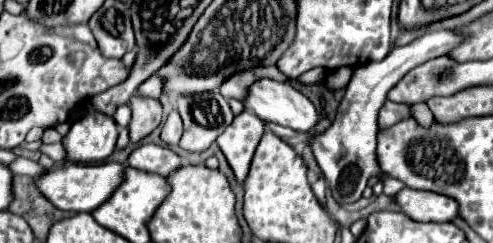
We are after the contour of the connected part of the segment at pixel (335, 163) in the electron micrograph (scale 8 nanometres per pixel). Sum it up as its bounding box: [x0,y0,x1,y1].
[265,30,465,204]

